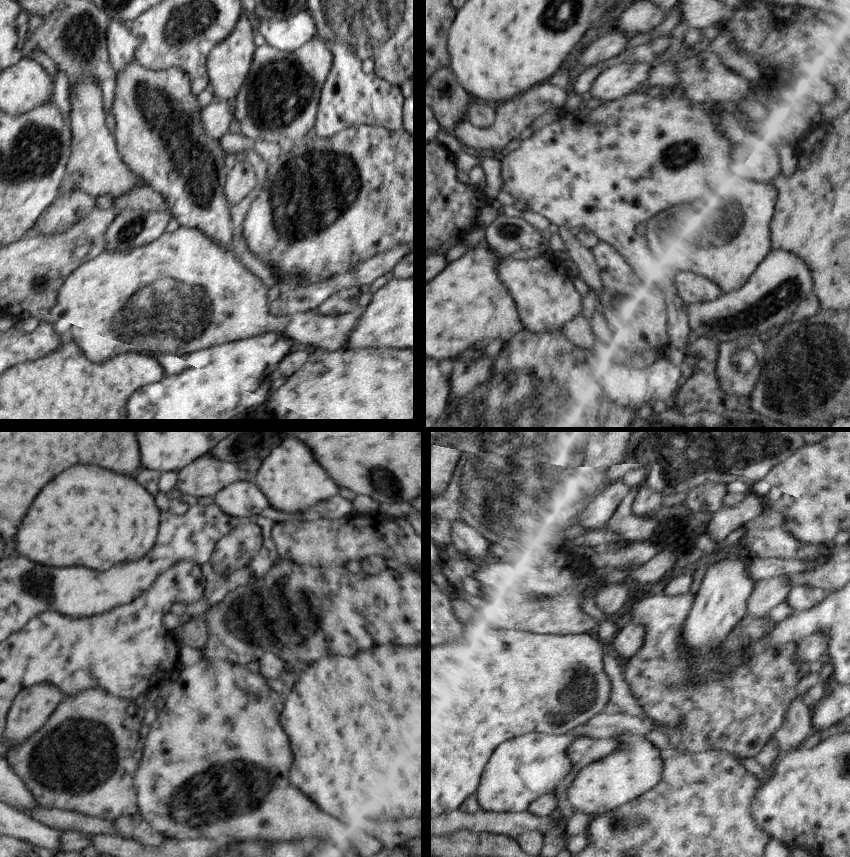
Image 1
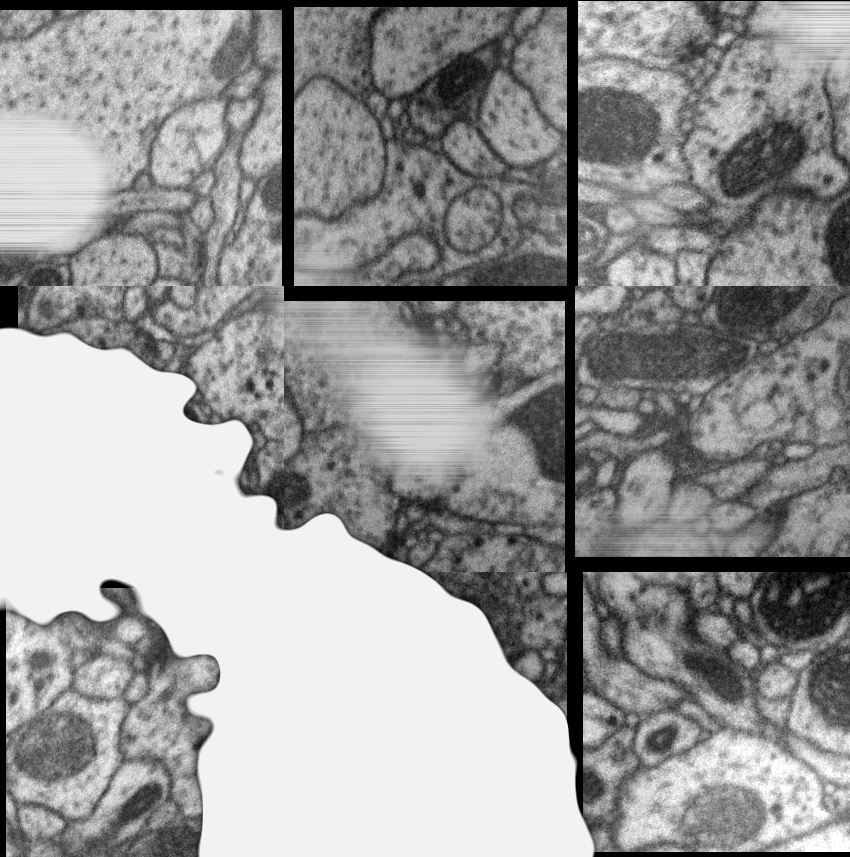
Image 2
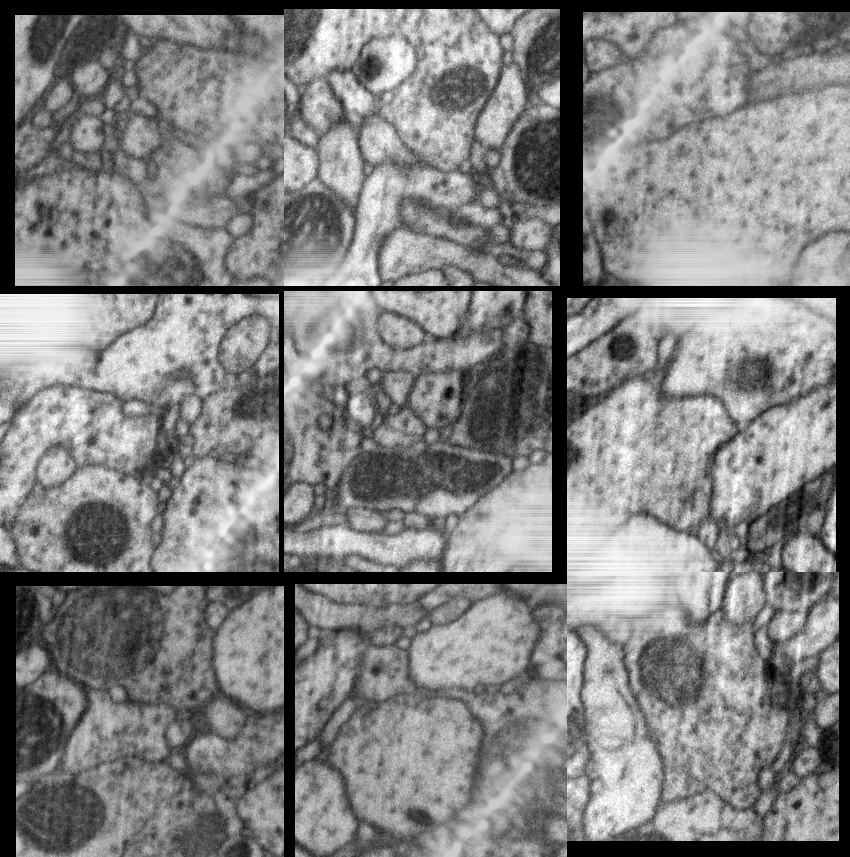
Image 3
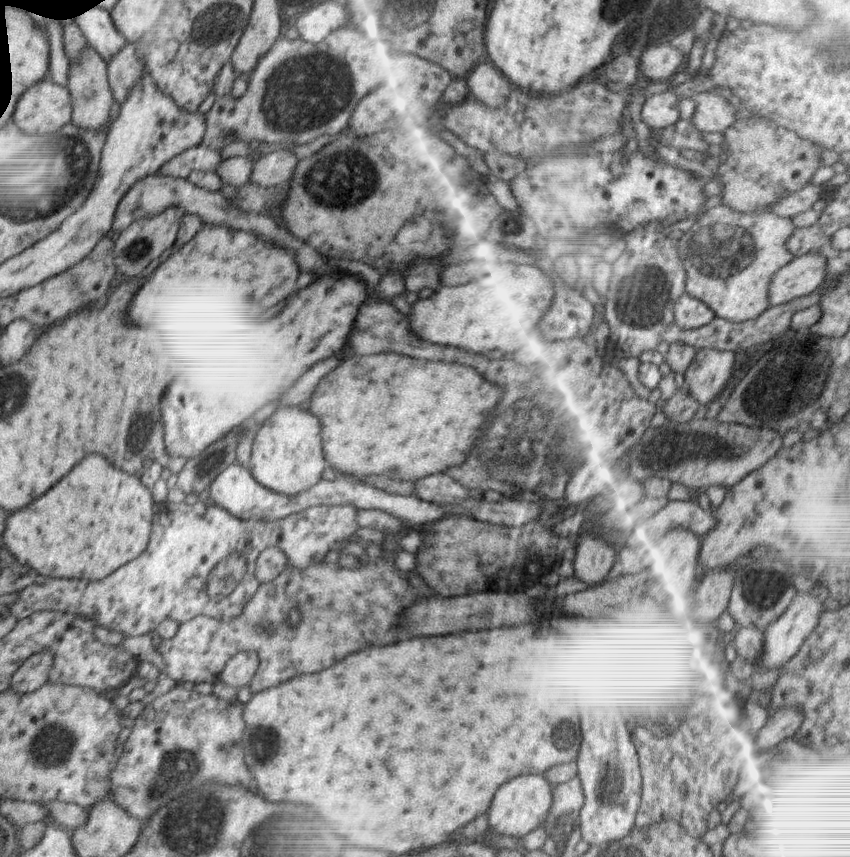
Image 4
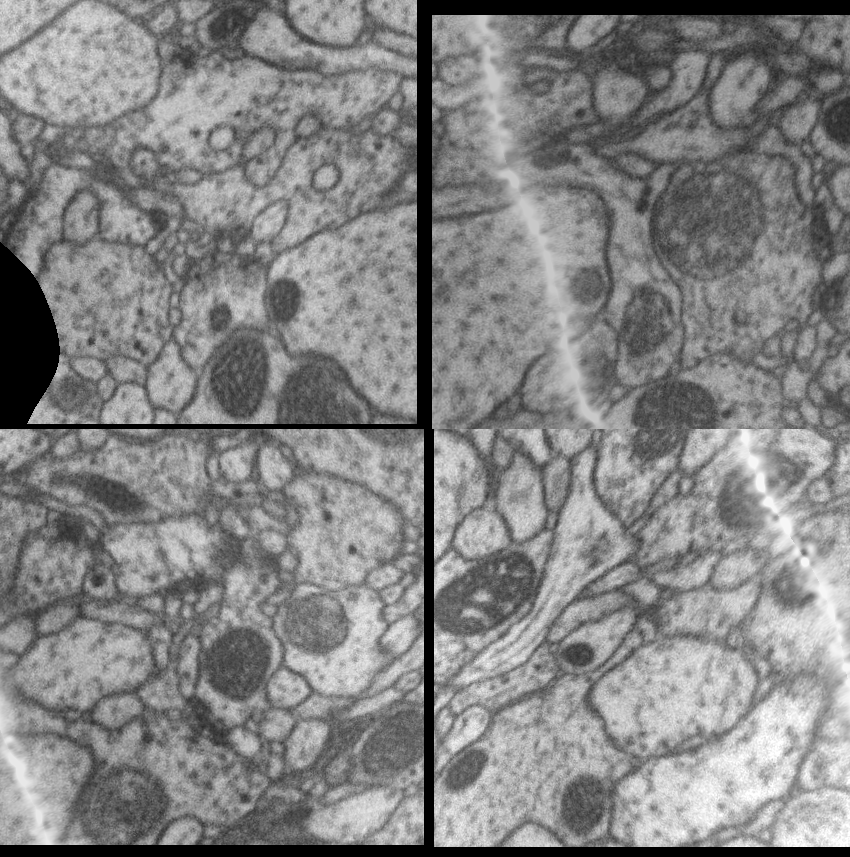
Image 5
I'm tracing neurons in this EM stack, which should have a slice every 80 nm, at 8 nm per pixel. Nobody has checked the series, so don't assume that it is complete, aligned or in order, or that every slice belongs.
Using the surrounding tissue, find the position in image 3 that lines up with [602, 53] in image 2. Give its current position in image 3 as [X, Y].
[99, 461]

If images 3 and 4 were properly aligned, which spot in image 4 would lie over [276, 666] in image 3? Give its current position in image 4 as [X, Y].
[549, 53]

